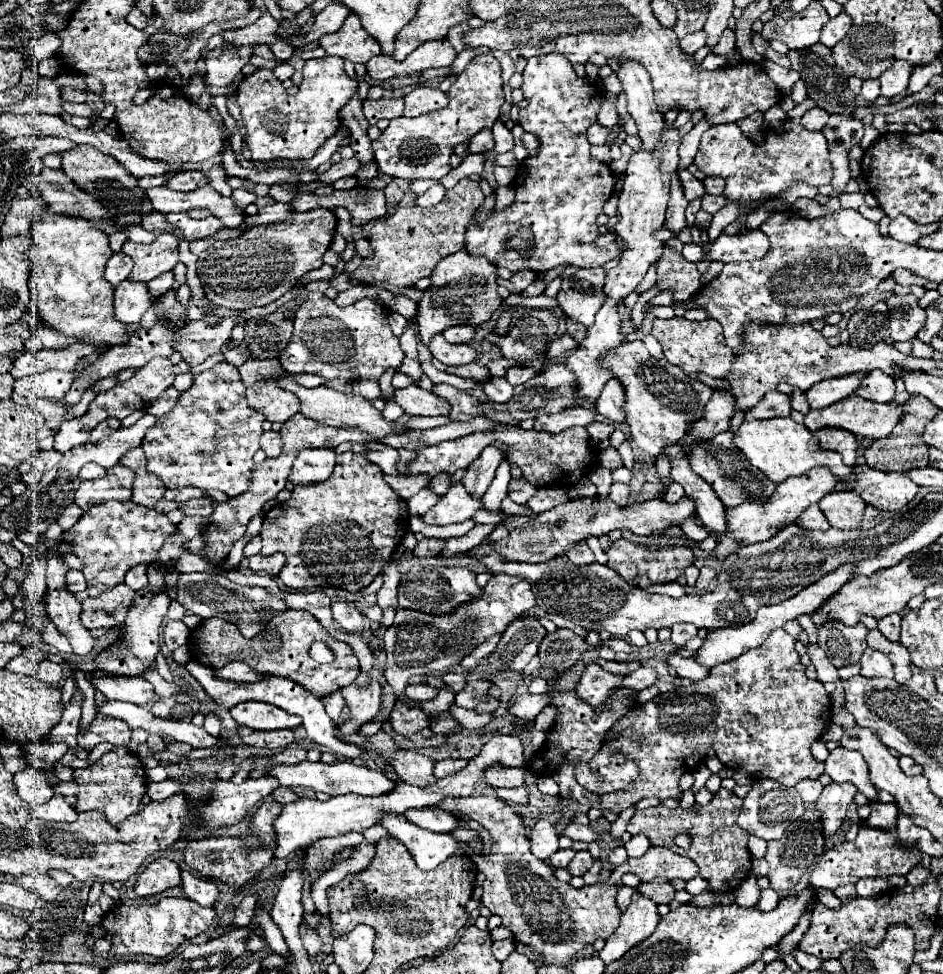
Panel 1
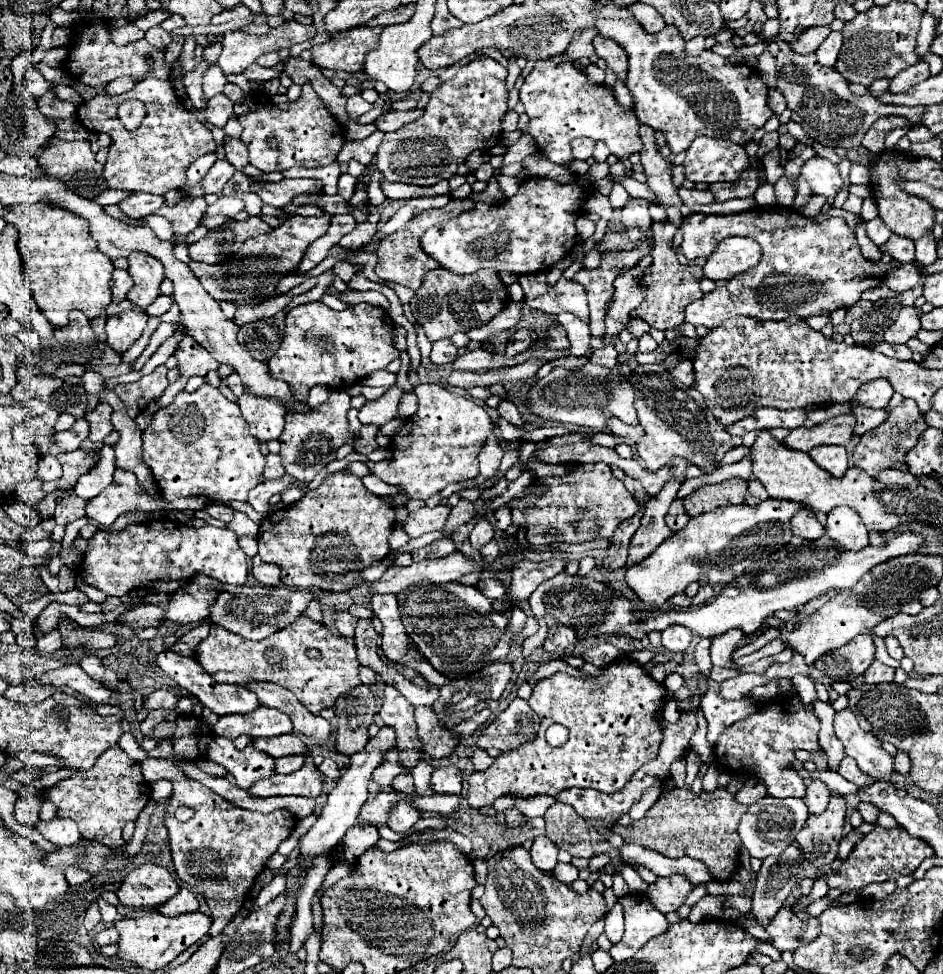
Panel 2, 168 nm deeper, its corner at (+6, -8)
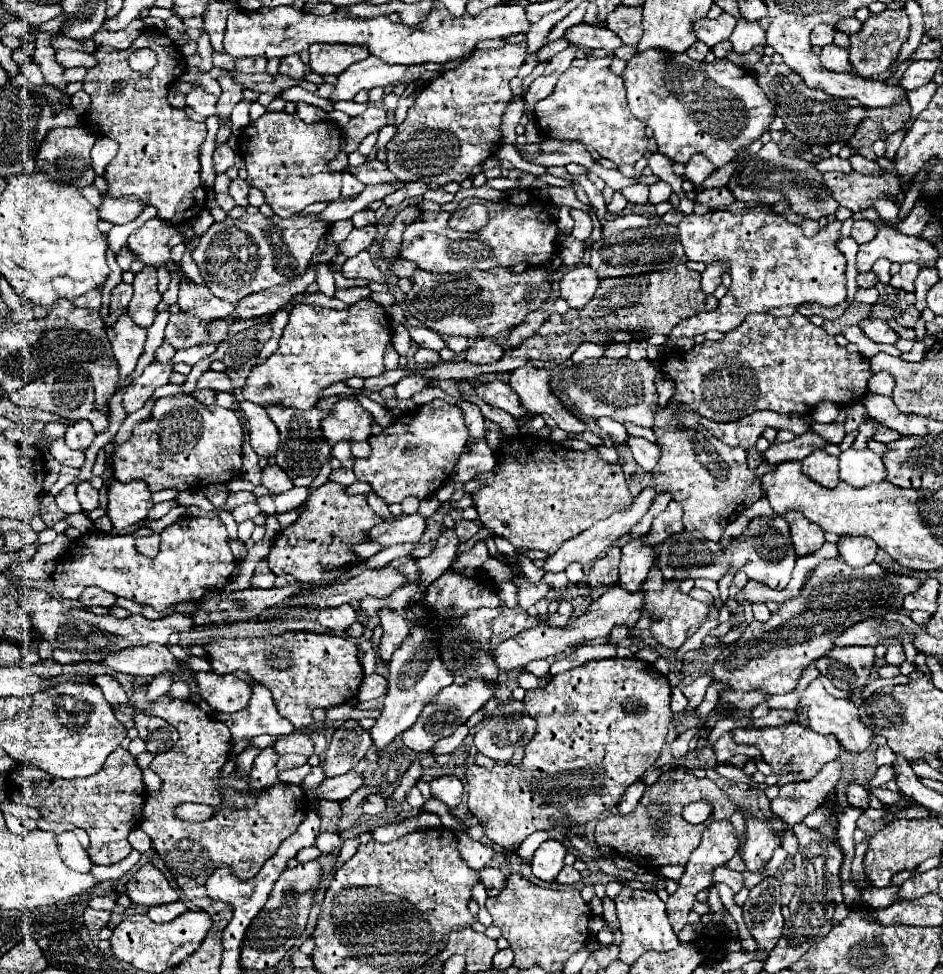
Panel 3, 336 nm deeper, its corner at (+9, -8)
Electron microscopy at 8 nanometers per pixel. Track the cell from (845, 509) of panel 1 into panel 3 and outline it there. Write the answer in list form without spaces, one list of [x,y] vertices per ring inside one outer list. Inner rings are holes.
[[[839,537],[837,549],[841,553],[841,559],[847,561],[847,565],[865,567],[873,563],[877,543],[867,537]]]

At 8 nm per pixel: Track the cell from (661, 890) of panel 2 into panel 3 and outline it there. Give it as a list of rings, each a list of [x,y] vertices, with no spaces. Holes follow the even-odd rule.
[[[713,821],[703,837],[701,837],[701,845],[691,853],[691,859],[679,879],[679,887],[673,895],[669,895],[669,899],[665,901],[667,905],[667,917],[669,917],[669,923],[673,925],[675,931],[681,931],[685,925],[687,925],[687,915],[689,911],[693,909],[693,903],[695,903],[695,897],[699,891],[705,891],[709,885],[713,885],[711,881],[711,871],[717,867],[717,865],[725,865],[735,853],[737,849],[741,849],[741,841],[737,839],[733,827],[729,821]]]

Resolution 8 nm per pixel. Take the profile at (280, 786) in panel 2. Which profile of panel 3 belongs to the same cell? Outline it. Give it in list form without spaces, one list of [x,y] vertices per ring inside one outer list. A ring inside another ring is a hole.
[[[349,771],[345,775],[337,775],[337,777],[329,777],[323,779],[319,783],[319,787],[315,789],[307,789],[301,785],[301,789],[305,789],[309,799],[329,799],[329,801],[341,801],[345,797],[349,797],[355,789],[359,789],[363,785],[363,775]]]

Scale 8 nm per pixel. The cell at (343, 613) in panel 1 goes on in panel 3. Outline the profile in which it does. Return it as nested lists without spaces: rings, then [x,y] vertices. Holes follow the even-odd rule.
[[[339,605],[333,609],[323,609],[317,617],[317,621],[329,629],[329,631],[347,631],[351,623],[357,621],[357,613],[351,605]]]

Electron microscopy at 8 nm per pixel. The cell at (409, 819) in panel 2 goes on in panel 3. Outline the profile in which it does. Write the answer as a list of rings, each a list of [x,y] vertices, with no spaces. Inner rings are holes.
[[[369,795],[363,803],[363,811],[367,815],[381,815],[387,809],[387,799],[383,795]]]

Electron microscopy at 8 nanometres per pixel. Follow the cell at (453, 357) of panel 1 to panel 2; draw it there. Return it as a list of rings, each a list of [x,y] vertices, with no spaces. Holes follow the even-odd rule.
[[[484,347],[476,349],[476,351],[468,351],[462,357],[456,357],[456,361],[452,363],[452,369],[460,369],[460,371],[488,371],[492,363],[492,353]]]

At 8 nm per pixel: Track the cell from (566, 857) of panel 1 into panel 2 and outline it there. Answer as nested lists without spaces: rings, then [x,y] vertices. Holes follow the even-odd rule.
[[[558,863],[552,873],[554,873],[554,877],[556,877],[558,881],[568,883],[568,885],[570,885],[574,879],[578,879],[578,869],[576,869],[574,865],[570,865],[570,863]]]

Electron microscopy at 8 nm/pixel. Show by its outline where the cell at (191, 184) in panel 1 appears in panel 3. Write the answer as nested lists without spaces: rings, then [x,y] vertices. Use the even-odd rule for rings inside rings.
[[[225,143],[225,145],[219,145],[213,153],[213,163],[215,163],[215,175],[221,175],[225,173],[229,167],[233,167],[235,163],[235,151]]]

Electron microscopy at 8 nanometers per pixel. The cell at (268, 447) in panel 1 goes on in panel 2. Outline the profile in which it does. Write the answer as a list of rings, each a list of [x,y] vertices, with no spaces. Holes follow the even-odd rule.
[[[268,455],[266,457],[266,469],[264,469],[264,477],[266,479],[280,479],[284,477],[286,471],[284,471],[284,465],[282,465],[282,459],[280,455]]]

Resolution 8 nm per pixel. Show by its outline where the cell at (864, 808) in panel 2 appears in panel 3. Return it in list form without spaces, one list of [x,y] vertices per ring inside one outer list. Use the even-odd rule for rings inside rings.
[[[853,783],[847,787],[847,801],[857,809],[867,809],[869,807],[869,791],[863,789],[861,785]]]

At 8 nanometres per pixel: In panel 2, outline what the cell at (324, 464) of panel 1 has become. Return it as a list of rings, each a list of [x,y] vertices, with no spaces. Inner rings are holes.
[[[286,475],[286,477],[282,477],[282,481],[264,481],[264,483],[260,483],[260,485],[256,485],[254,489],[250,489],[250,493],[248,493],[248,503],[258,511],[258,513],[268,513],[268,507],[270,507],[270,497],[272,495],[276,495],[276,493],[282,493],[290,483],[296,483],[296,485],[300,485],[300,487],[306,487],[308,483],[302,483],[302,481],[298,481],[298,479],[294,479],[294,477],[290,477],[290,475]]]

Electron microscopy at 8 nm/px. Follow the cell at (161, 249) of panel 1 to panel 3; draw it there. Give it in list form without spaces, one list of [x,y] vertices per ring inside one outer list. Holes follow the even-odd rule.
[[[147,265],[143,271],[135,273],[133,291],[135,293],[127,307],[127,313],[137,325],[149,327],[157,315],[155,307],[161,301],[161,295],[157,291],[157,269]]]

